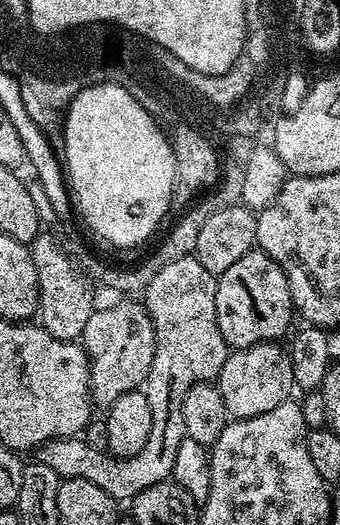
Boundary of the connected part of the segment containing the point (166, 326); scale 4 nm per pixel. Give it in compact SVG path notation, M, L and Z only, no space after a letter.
M191 255L172 259L172 263L160 267L144 290L144 304L154 328L156 349L144 386L148 408L152 411L152 431L148 431L148 443L144 443L138 454L112 457L109 452L93 449L81 436L57 437L38 446L37 464L52 467L59 479L88 479L88 483L96 483L100 491L108 491L116 503L129 503L144 487L167 480L174 471L176 450L187 437L182 414L184 395L202 381L217 382L220 367L224 367L228 356L226 340L216 323L217 286L217 276L204 271L197 257Z

